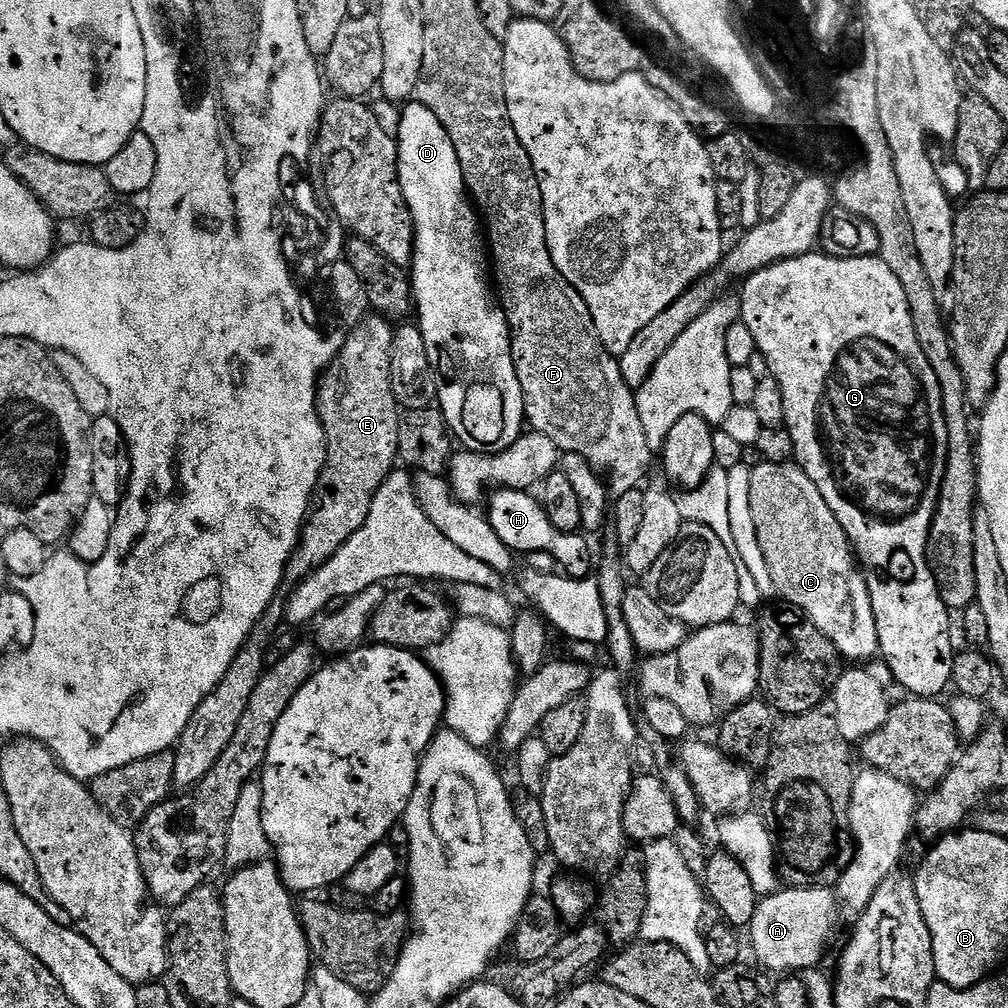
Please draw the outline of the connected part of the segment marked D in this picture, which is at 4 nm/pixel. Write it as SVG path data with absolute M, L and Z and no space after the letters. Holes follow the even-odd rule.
M408 102L403 108L408 111L408 116L399 113L398 120L403 122L404 132L397 128L394 132L394 172L404 172L400 196L408 192L406 200L412 200L410 208L416 208L416 218L412 224L420 224L420 256L413 252L410 263L410 292L420 292L420 304L416 308L424 308L424 316L432 312L432 320L436 320L436 308L440 308L440 312L448 312L448 316L440 316L440 320L452 320L452 324L448 324L448 332L464 332L468 340L476 340L476 348L480 348L480 352L488 352L488 356L498 356L502 362L511 361L512 338L508 330L508 319L494 305L489 283L487 286L481 277L482 246L481 243L479 246L475 234L472 233L478 228L478 213L466 195L458 154L446 134L444 123L424 103ZM402 140L404 148L397 145Z

